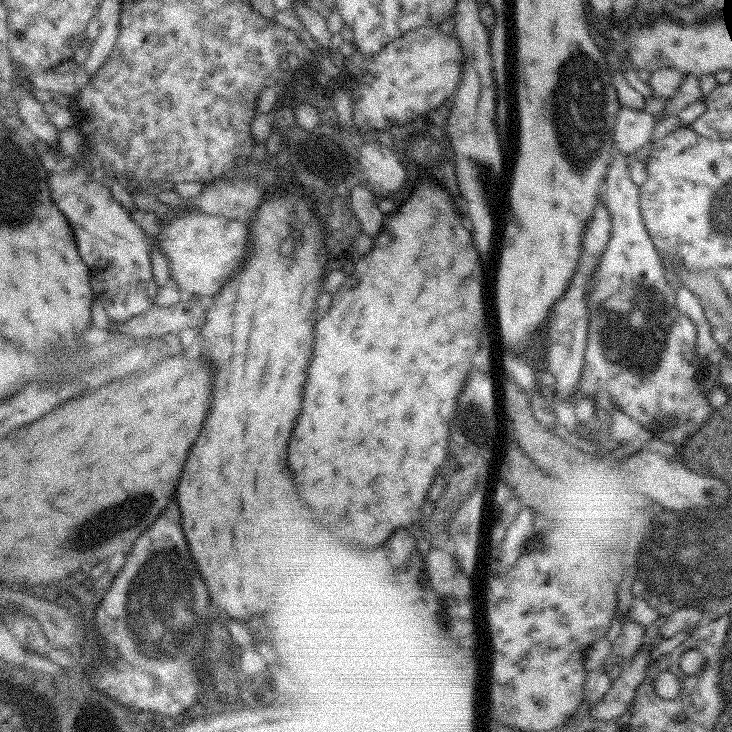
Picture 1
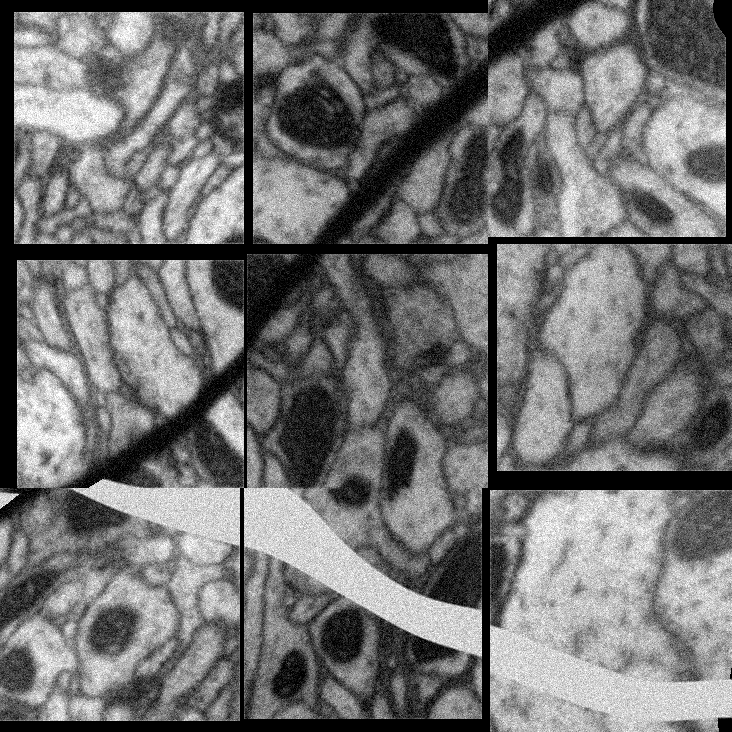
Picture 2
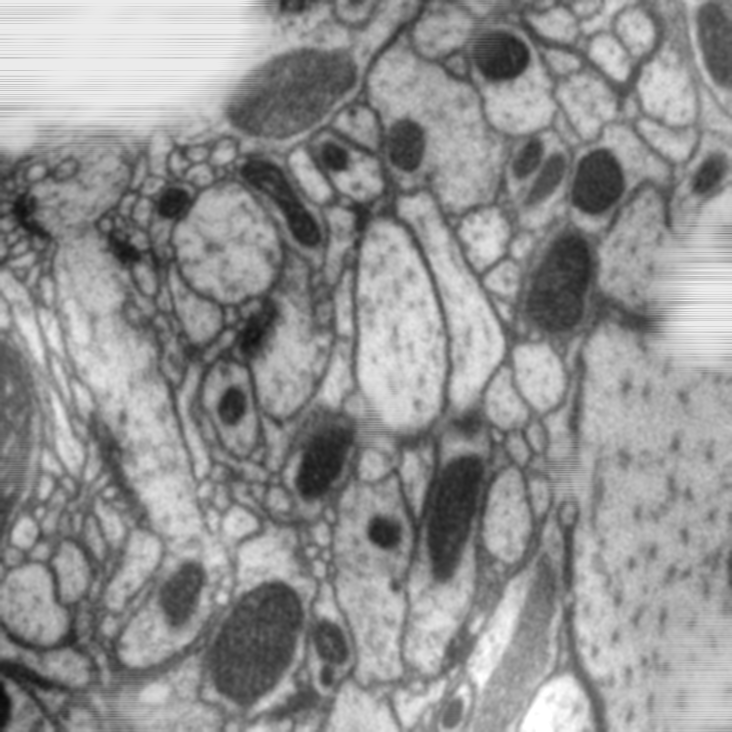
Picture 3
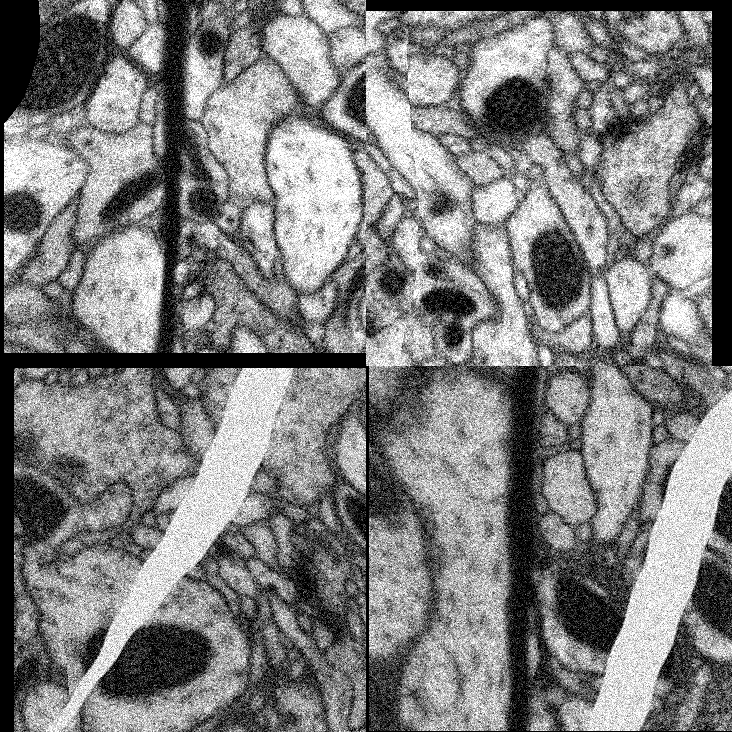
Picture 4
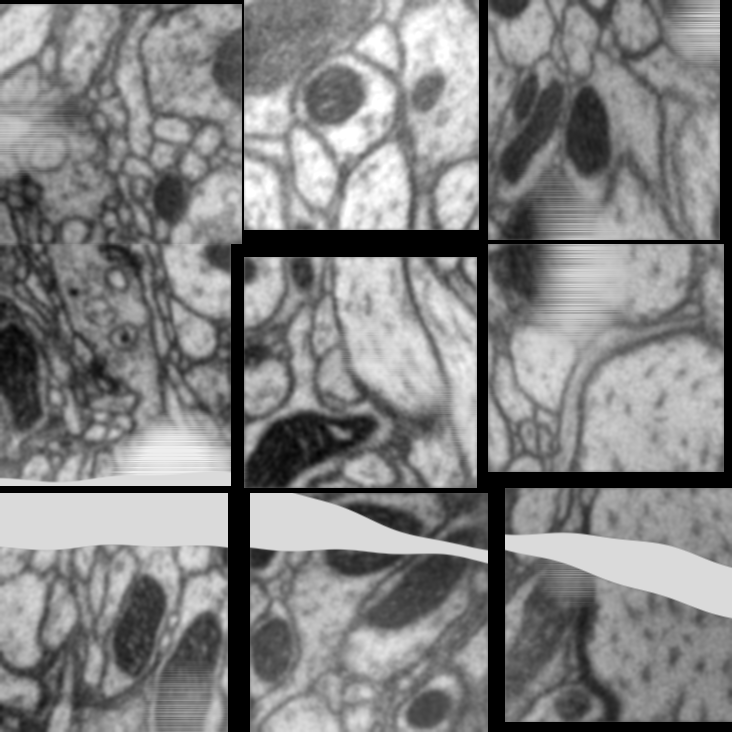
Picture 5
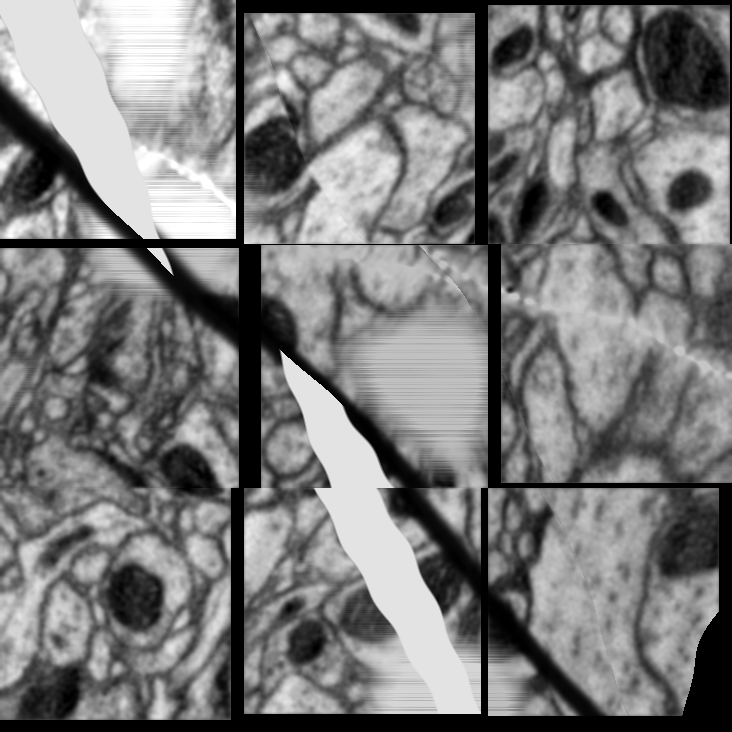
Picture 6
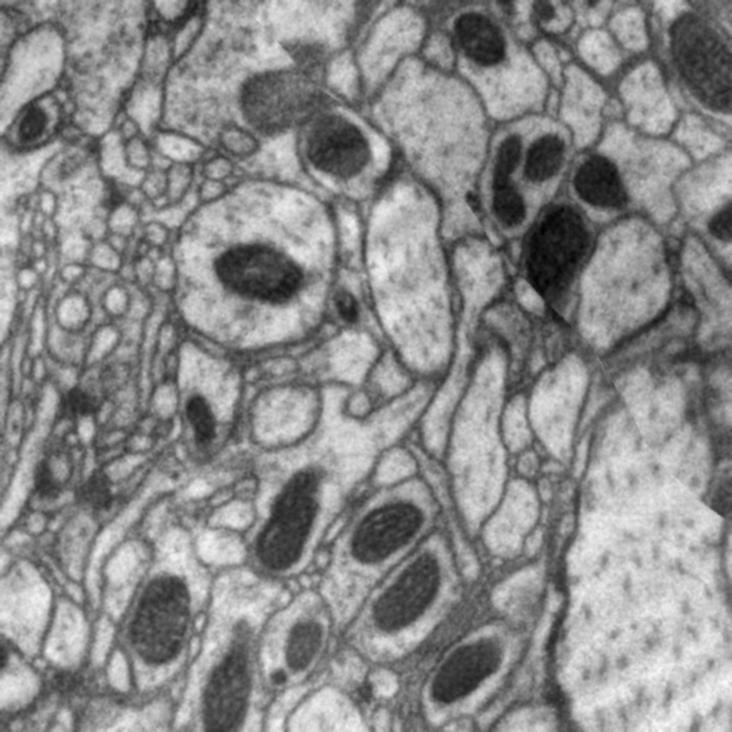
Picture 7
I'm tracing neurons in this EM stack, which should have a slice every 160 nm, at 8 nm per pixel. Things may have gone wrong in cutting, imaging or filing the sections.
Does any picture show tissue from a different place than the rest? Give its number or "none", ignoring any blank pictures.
1

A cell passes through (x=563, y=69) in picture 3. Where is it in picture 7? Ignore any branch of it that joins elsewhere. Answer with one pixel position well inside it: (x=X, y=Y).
(x=544, y=49)

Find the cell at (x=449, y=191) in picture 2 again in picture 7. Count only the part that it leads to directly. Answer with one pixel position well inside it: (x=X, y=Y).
(x=527, y=162)

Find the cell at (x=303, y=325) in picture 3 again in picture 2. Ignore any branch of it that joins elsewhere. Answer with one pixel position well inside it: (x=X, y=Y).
(x=254, y=394)

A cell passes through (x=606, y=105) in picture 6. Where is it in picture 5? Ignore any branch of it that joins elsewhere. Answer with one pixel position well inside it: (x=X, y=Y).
(x=634, y=27)

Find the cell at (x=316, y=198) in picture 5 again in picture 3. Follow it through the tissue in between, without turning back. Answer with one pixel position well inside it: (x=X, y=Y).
(x=316, y=188)

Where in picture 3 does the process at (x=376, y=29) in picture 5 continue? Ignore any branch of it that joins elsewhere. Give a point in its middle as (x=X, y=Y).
(x=357, y=124)

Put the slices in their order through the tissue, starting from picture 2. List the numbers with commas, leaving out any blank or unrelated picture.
2, 6, 4, 7, 5, 3

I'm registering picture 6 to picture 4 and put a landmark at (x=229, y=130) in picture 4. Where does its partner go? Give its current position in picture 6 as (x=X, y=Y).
(x=443, y=151)

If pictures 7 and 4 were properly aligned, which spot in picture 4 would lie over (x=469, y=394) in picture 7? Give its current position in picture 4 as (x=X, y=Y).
(x=247, y=336)

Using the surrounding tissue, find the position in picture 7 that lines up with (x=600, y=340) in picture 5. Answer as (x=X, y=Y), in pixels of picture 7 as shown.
(x=600, y=345)

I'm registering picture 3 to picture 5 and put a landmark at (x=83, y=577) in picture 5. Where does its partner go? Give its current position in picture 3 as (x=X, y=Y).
(x=93, y=556)

